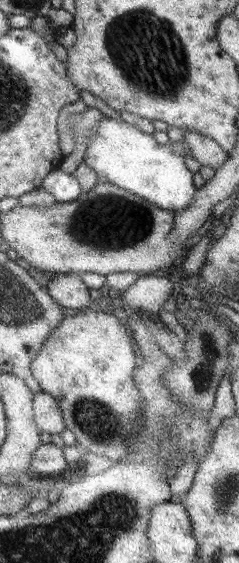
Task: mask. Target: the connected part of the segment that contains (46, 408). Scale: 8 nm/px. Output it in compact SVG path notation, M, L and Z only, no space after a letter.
M43 391L34 396L34 421L41 433L61 433L65 429L62 410L58 407L58 402L48 393Z

